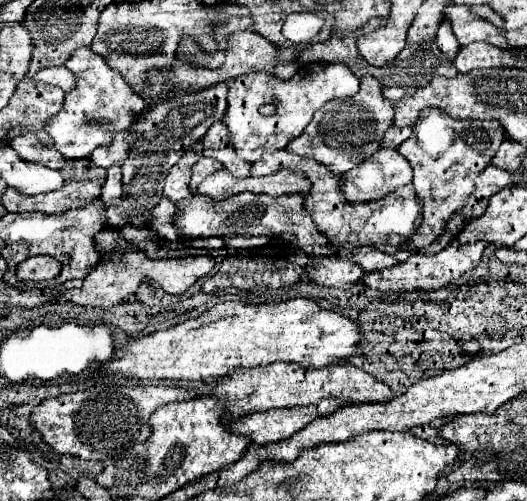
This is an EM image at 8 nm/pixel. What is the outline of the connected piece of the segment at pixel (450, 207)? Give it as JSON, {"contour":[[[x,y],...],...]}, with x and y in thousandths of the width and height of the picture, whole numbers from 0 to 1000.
{"contour":[[[827,214],[805,218],[797,226],[789,250],[782,253],[782,269],[755,297],[786,337],[786,377],[789,377],[789,389],[797,393],[797,401],[805,409],[805,417],[801,417],[805,437],[801,437],[797,453],[789,457],[789,465],[774,481],[767,481],[759,489],[759,497],[797,501],[797,497],[808,497],[816,485],[827,481],[827,473],[839,465],[846,441],[869,417],[877,417],[884,409],[888,389],[899,381],[899,353],[930,329],[930,321],[941,309],[953,281],[956,281],[956,253],[949,253],[949,246],[911,242],[911,238],[858,238],[843,222],[831,222]]]}

